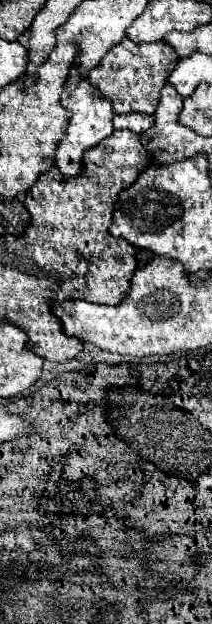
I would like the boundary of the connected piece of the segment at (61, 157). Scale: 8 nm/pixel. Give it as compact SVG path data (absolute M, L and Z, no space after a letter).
M71 69L71 77L69 77L69 83L63 93L63 107L71 111L71 121L69 121L63 141L59 143L55 165L59 167L59 171L65 177L79 177L79 173L83 169L83 153L87 149L95 147L101 139L109 137L115 131L113 129L113 107L105 97L99 97L99 93L95 93L95 89L91 89L87 79L77 77L77 69Z

